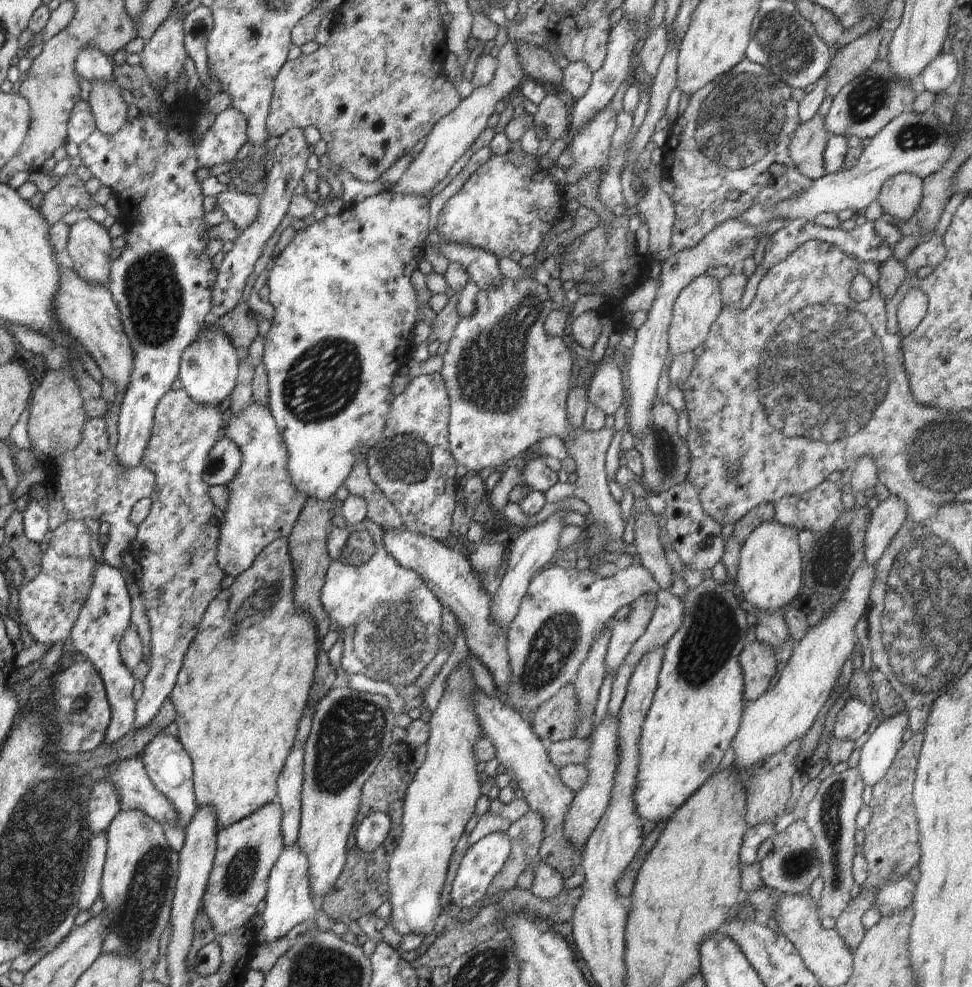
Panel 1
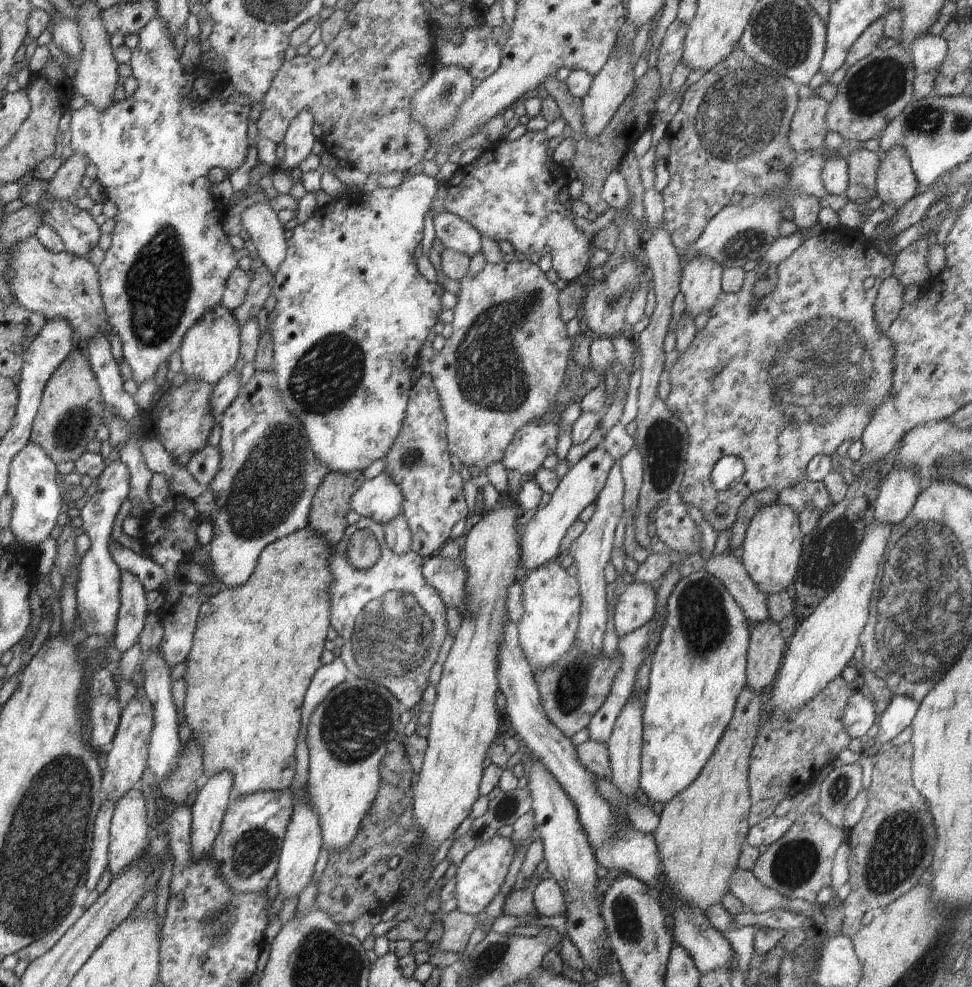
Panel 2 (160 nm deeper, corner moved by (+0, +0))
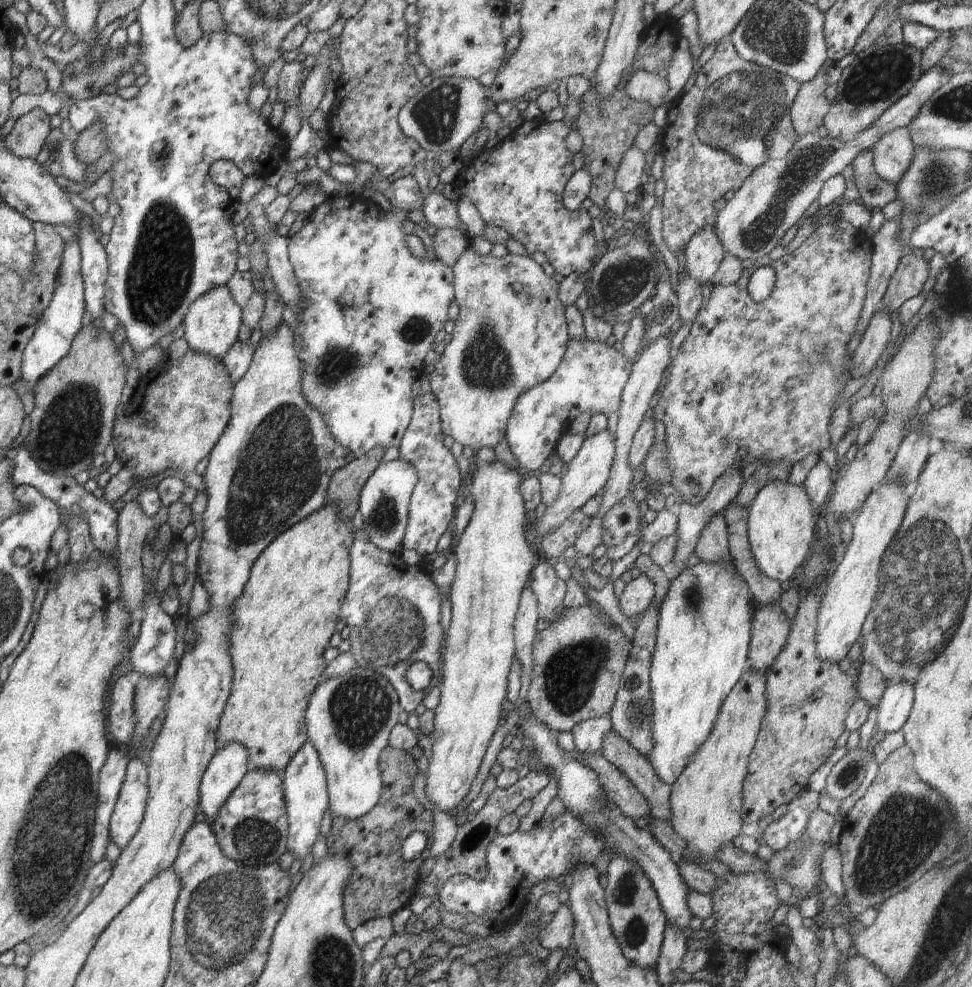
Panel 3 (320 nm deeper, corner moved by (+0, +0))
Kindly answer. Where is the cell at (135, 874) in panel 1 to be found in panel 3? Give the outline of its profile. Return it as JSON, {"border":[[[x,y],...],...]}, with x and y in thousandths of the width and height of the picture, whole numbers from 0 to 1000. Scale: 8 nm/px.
{"border":[[[136,765],[112,833],[112,851],[124,860],[142,843],[151,809],[151,775],[143,765]]]}

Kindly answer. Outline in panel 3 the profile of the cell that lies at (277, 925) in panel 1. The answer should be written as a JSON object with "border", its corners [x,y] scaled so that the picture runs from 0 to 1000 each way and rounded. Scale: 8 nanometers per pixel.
{"border":[[[319,750],[315,751],[306,760],[306,763],[298,769],[295,777],[292,777],[288,784],[292,791],[295,830],[297,833],[294,862],[300,863],[303,871],[308,870],[311,872],[312,867],[320,864],[321,856],[329,846],[331,827],[333,827],[335,820],[338,819],[334,780],[326,760]]]}

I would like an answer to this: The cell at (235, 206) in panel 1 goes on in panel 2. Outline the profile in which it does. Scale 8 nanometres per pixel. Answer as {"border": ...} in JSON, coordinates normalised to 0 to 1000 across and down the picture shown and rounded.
{"border":[[[276,206],[259,208],[249,215],[248,226],[253,240],[259,242],[270,265],[282,278],[294,259],[291,227]]]}

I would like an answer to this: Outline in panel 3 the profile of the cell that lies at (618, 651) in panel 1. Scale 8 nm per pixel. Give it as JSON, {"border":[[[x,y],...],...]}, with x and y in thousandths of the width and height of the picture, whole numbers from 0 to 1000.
{"border":[[[654,581],[651,587],[645,591],[638,604],[638,618],[650,627],[651,624],[667,618],[670,615],[674,603],[674,594],[669,585],[663,581]]]}

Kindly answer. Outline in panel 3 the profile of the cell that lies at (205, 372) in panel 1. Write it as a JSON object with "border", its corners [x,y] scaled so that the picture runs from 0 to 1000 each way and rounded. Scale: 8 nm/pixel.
{"border":[[[226,289],[202,302],[194,310],[188,325],[190,332],[188,340],[194,349],[194,353],[227,364],[245,344],[245,334],[247,334],[250,324],[248,312],[239,302],[234,289]]]}

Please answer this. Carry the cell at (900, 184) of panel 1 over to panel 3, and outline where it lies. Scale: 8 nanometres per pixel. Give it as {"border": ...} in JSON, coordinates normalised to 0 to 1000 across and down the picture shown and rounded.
{"border":[[[933,129],[921,130],[898,146],[898,167],[902,177],[921,187],[937,167],[941,148]]]}

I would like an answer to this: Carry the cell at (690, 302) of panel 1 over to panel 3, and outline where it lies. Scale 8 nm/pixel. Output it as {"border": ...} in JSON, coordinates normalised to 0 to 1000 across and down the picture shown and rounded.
{"border":[[[736,229],[722,230],[705,249],[706,276],[722,290],[733,287],[746,256]]]}

